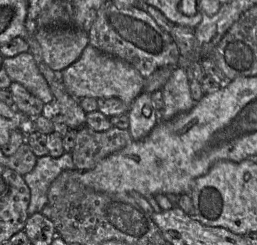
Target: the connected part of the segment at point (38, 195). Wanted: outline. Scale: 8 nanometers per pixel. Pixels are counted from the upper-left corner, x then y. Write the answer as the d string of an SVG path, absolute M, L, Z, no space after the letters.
M71 153L53 158L50 155L38 157L34 169L24 175L31 193L28 214L40 213L48 203L48 190L52 182L65 170L75 169Z

